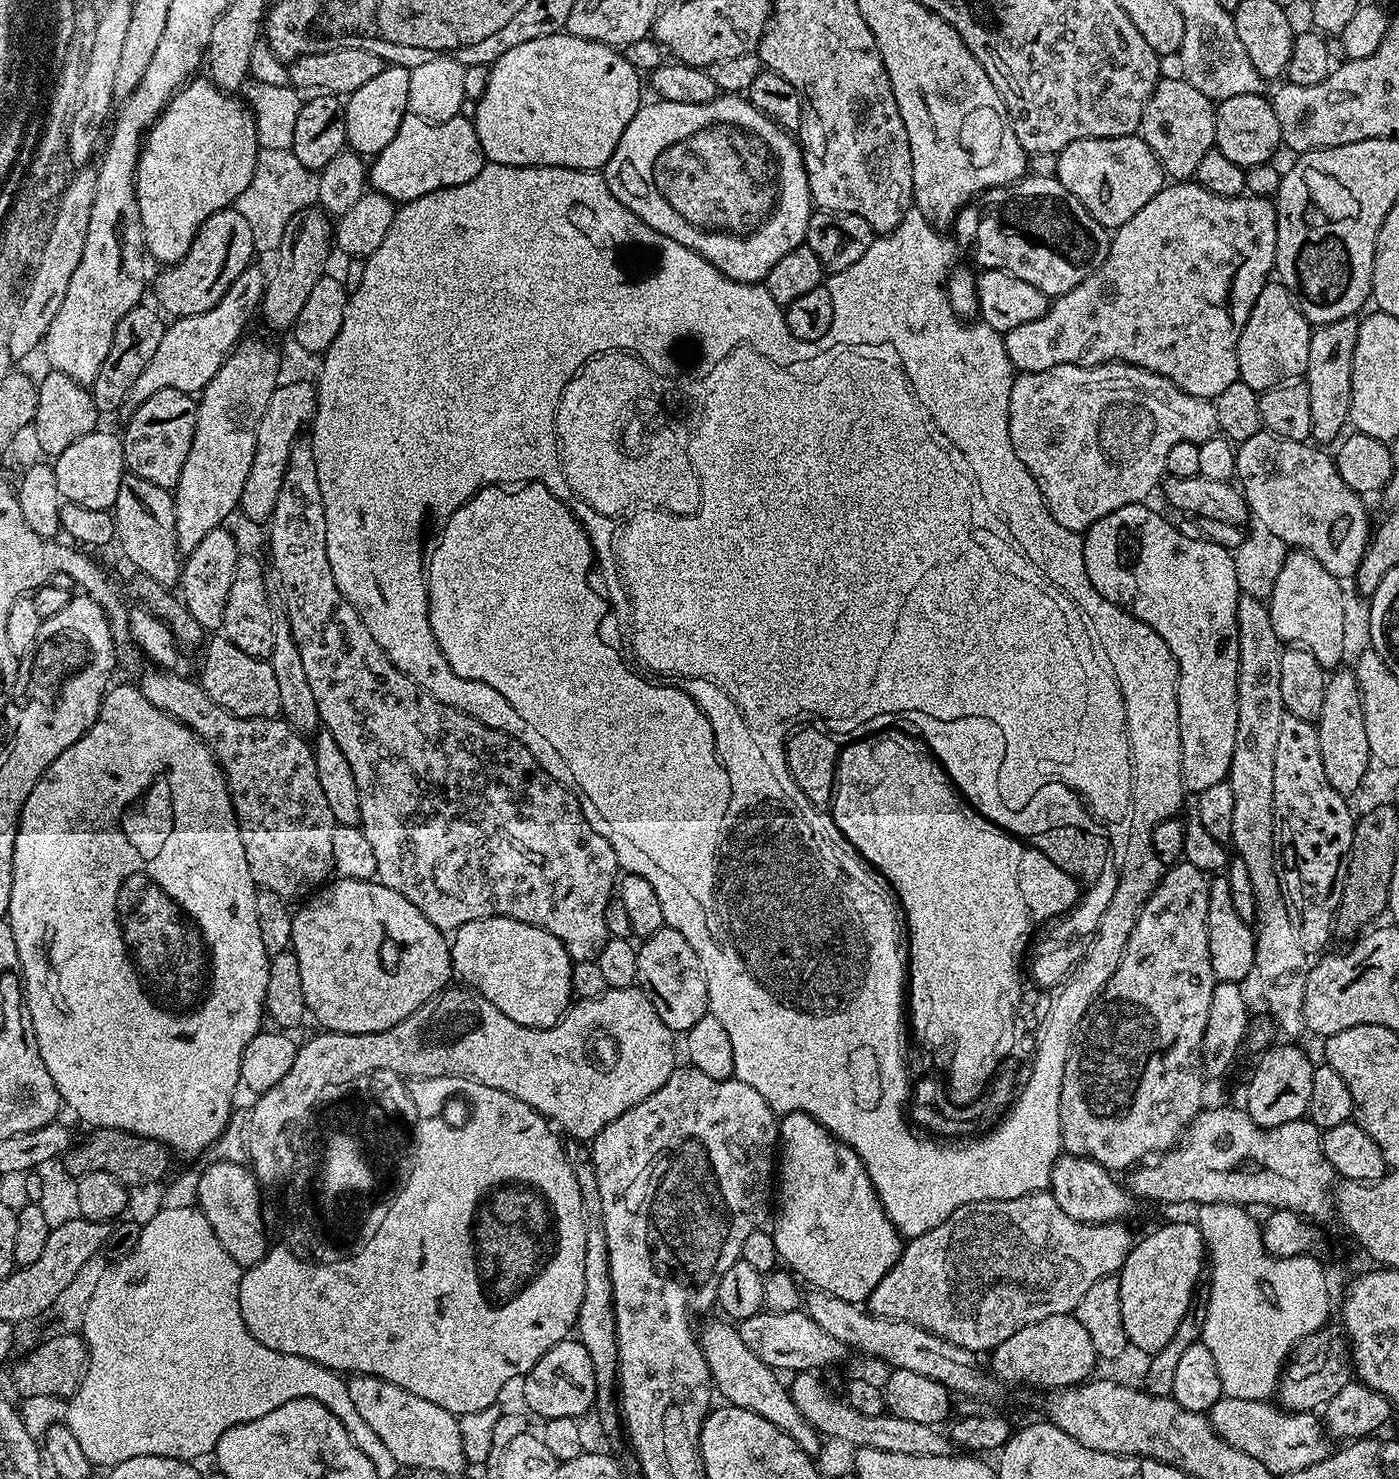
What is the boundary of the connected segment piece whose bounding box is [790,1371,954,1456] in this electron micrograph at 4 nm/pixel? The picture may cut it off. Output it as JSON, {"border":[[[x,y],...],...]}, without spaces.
{"border":[[[797,1371],[790,1380],[790,1391],[794,1406],[806,1418],[809,1426],[816,1429],[821,1437],[833,1436],[844,1444],[852,1444],[853,1449],[873,1448],[894,1454],[910,1454],[911,1456],[951,1456],[954,1445],[947,1435],[944,1436],[939,1427],[910,1422],[909,1419],[894,1417],[889,1414],[883,1416],[863,1416],[858,1414],[843,1399],[835,1400],[831,1392],[819,1380],[815,1371]]]}

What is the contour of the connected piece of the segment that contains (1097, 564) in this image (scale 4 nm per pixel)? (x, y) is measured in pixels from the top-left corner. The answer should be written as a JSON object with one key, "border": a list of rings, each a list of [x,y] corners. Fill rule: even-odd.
{"border":[[[1144,502],[1122,506],[1110,514],[1106,514],[1106,518],[1094,522],[1087,528],[1082,536],[1086,574],[1090,574],[1090,582],[1094,582],[1094,590],[1098,590],[1098,594],[1102,594],[1102,598],[1114,602],[1118,607],[1123,608],[1125,612],[1129,612],[1134,618],[1149,624],[1162,638],[1162,642],[1166,642],[1166,646],[1170,646],[1170,654],[1174,654],[1176,664],[1180,668],[1180,677],[1176,687],[1176,693],[1178,694],[1178,722],[1180,723],[1180,737],[1182,738],[1182,762],[1180,763],[1180,769],[1184,775],[1185,789],[1189,793],[1199,794],[1199,792],[1206,790],[1210,786],[1218,786],[1227,781],[1230,762],[1234,758],[1234,738],[1238,730],[1238,702],[1236,701],[1236,695],[1238,694],[1238,604],[1242,593],[1235,573],[1234,556],[1229,549],[1203,538],[1182,534],[1175,523],[1172,525],[1166,517],[1159,516],[1154,509],[1147,508],[1148,506]]]}

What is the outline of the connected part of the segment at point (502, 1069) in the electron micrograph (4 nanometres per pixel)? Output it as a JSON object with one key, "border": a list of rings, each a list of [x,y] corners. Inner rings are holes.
{"border":[[[449,986],[445,988],[443,992],[433,996],[431,1000],[427,1000],[418,1010],[414,1010],[414,1014],[402,1018],[402,1022],[398,1022],[381,1032],[354,1034],[353,1032],[330,1032],[324,1030],[319,1033],[321,1036],[312,1036],[305,1044],[301,1043],[296,1049],[294,1066],[290,1066],[290,1071],[286,1073],[286,1078],[282,1078],[282,1082],[278,1082],[278,1086],[259,1093],[255,1097],[256,1105],[253,1106],[252,1117],[248,1120],[248,1156],[252,1159],[250,1167],[261,1185],[265,1185],[268,1180],[272,1180],[272,1172],[276,1172],[276,1156],[284,1156],[284,1152],[280,1152],[280,1148],[272,1148],[272,1136],[276,1136],[276,1132],[280,1132],[280,1128],[284,1128],[284,1124],[288,1124],[288,1120],[292,1120],[292,1116],[300,1116],[300,1108],[304,1108],[304,1104],[310,1104],[315,1109],[316,1106],[312,1102],[312,1096],[316,1096],[316,1092],[327,1093],[331,1088],[340,1088],[343,1084],[344,1087],[351,1086],[356,1078],[361,1078],[372,1071],[392,1070],[394,1074],[413,1080],[429,1080],[430,1078],[442,1078],[443,1076],[457,1076],[458,1078],[473,1080],[482,1086],[490,1086],[494,1090],[502,1090],[506,1094],[526,1102],[526,1106],[530,1106],[534,1111],[551,1121],[561,1133],[569,1132],[567,1135],[571,1139],[591,1142],[601,1130],[606,1126],[610,1126],[610,1122],[614,1122],[614,1118],[626,1114],[626,1110],[630,1110],[634,1106],[638,1106],[638,1102],[650,1098],[650,1094],[654,1094],[654,1090],[661,1088],[670,1078],[670,1074],[676,1071],[678,1067],[678,1061],[676,1061],[677,1037],[666,1026],[666,1022],[662,1022],[662,1018],[658,1018],[658,1010],[654,1010],[654,1006],[650,1006],[650,998],[646,998],[646,994],[639,986],[608,988],[600,996],[595,996],[593,1000],[577,999],[569,1007],[567,1013],[561,1016],[558,1023],[549,1028],[527,1028],[522,1026],[518,1022],[514,1022],[514,1018],[506,1018],[506,1014],[502,1014],[502,1010],[498,1010],[498,1006],[494,1006],[494,1002],[487,1000],[481,992],[473,992],[467,986],[459,987]]]}

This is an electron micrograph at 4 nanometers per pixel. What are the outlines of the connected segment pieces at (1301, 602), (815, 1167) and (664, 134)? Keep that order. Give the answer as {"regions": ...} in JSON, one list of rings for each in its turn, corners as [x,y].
{"regions":[[[[1291,551],[1275,580],[1268,597],[1269,612],[1274,632],[1286,644],[1295,644],[1315,656],[1326,670],[1337,669],[1346,648],[1345,598],[1341,581],[1330,574],[1317,559],[1308,552]]],[[[788,1112],[779,1117],[778,1140],[780,1213],[771,1234],[780,1260],[788,1263],[785,1265],[805,1285],[812,1284],[808,1286],[813,1289],[834,1294],[834,1298],[842,1298],[851,1304],[867,1301],[874,1286],[878,1286],[898,1262],[905,1245],[880,1204],[868,1168],[849,1144],[842,1143],[804,1112]]],[[[718,94],[705,104],[683,104],[657,99],[656,104],[641,103],[640,109],[630,118],[630,126],[622,130],[622,138],[614,150],[612,157],[602,169],[602,175],[610,194],[622,202],[622,206],[630,209],[646,226],[658,230],[658,234],[666,234],[666,238],[674,238],[674,242],[682,242],[690,250],[694,250],[710,266],[714,266],[726,278],[743,284],[758,284],[767,278],[774,262],[790,254],[799,244],[805,243],[804,235],[814,211],[808,175],[804,165],[804,154],[797,137],[791,131],[779,128],[770,117],[762,114],[752,103],[740,94]]]]}

